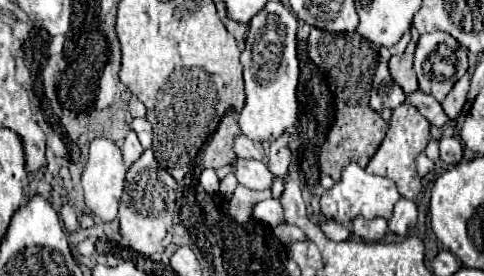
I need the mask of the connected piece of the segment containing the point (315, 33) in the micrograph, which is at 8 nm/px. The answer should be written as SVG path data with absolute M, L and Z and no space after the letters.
M317 28L311 30L307 40L309 58L325 70L335 82L335 124L327 134L325 144L319 152L319 168L323 174L329 174L335 182L341 176L343 166L357 162L367 166L371 156L377 152L379 144L387 134L387 122L369 106L369 90L372 88L373 74L377 66L378 47L364 39L359 32L351 34L329 34Z

